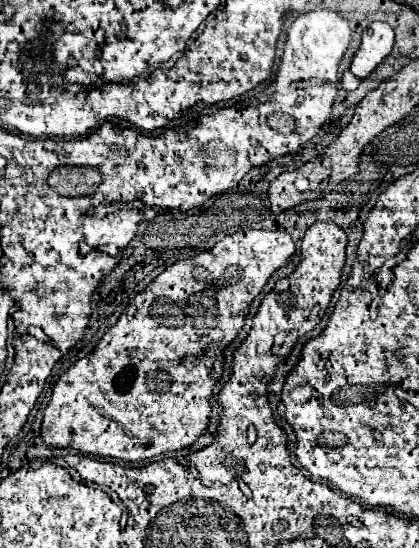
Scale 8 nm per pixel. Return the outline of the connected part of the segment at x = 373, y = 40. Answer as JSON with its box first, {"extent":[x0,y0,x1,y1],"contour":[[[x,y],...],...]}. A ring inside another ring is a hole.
{"extent":[351,21,393,77],"contour":[[[375,21],[371,23],[363,35],[361,43],[351,59],[351,73],[355,77],[367,77],[393,49],[393,27],[389,23]]]}

